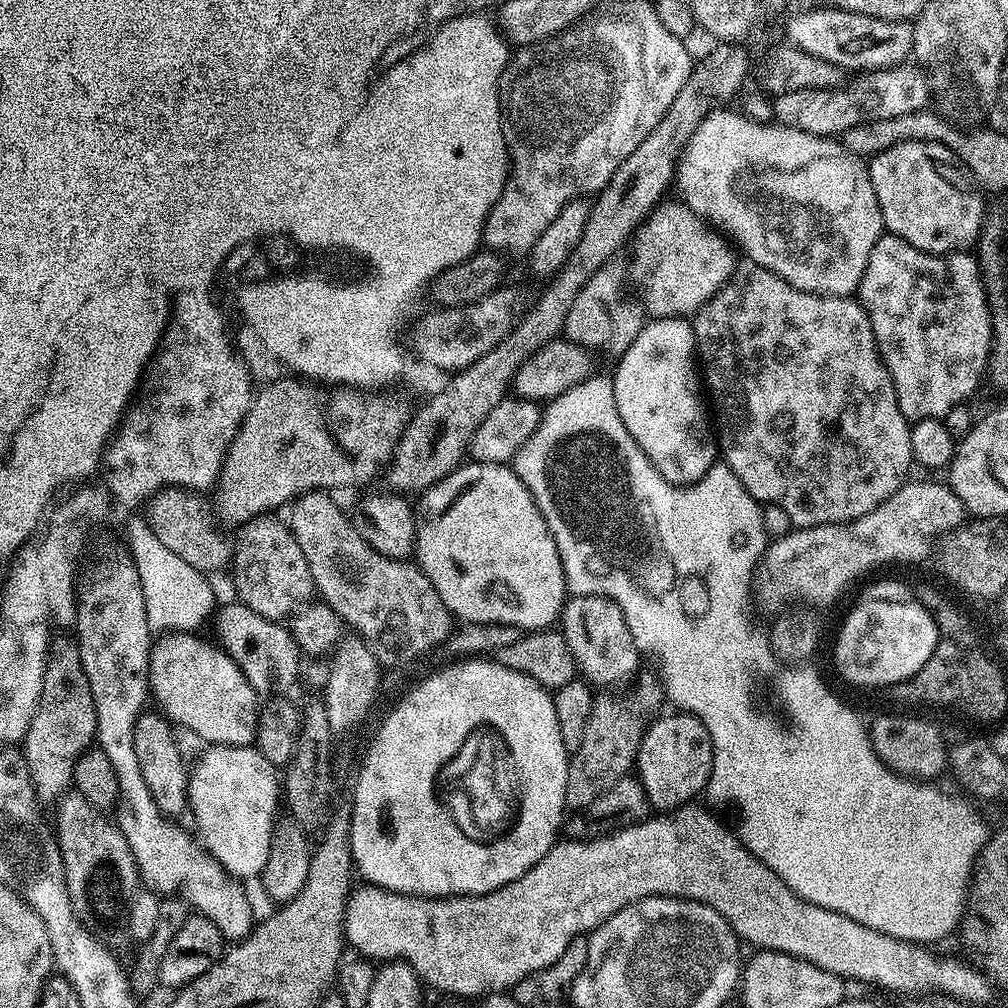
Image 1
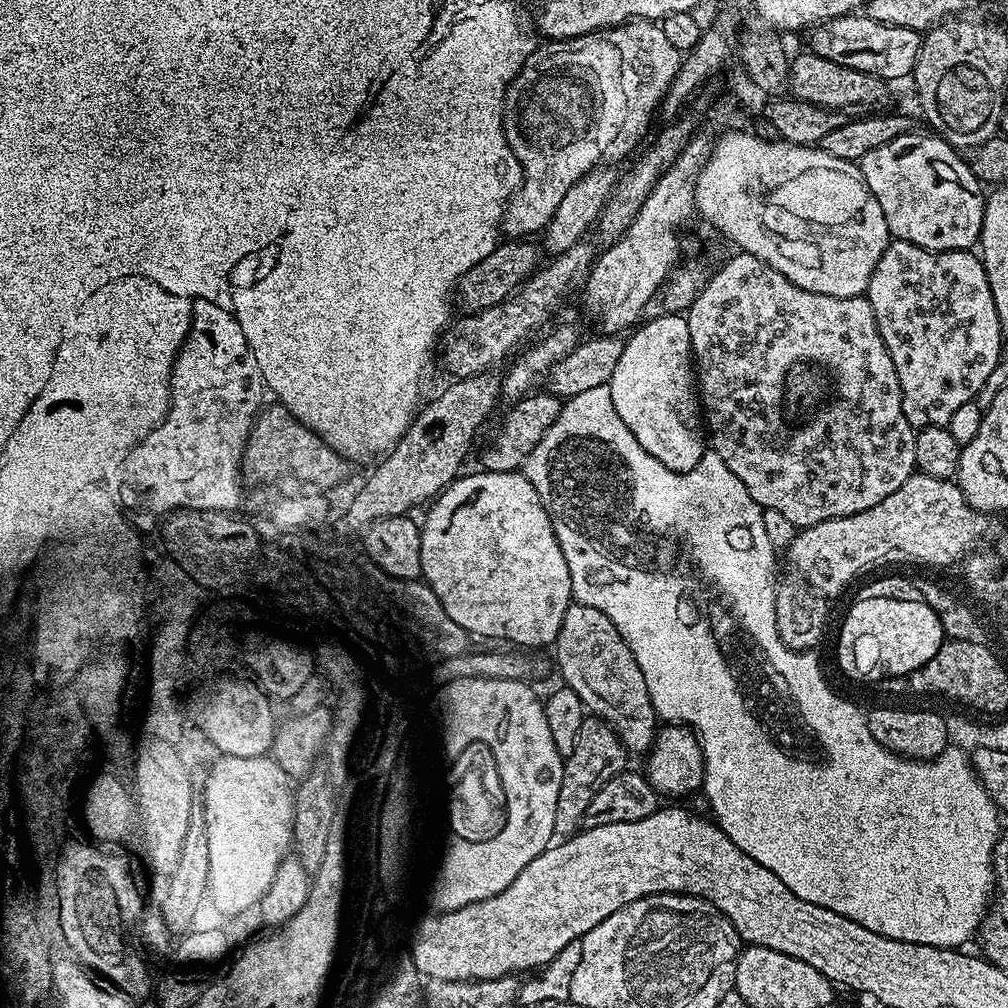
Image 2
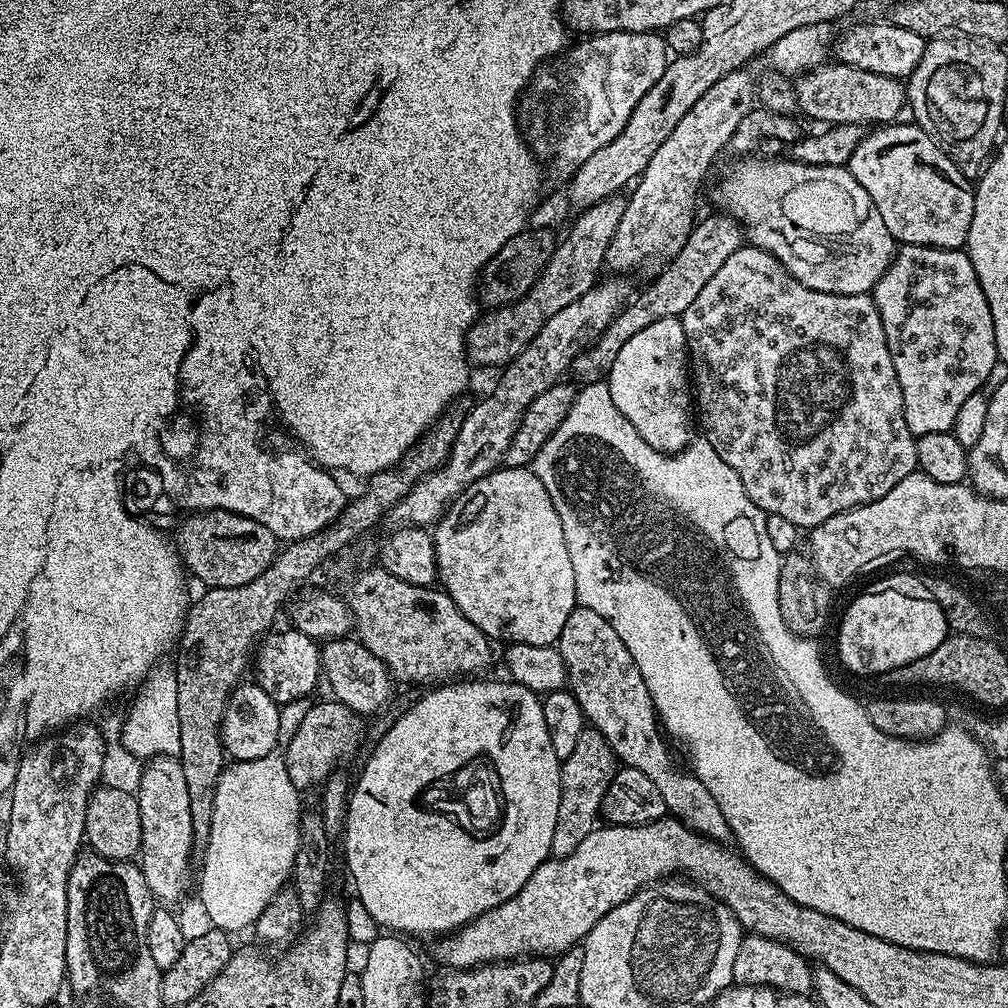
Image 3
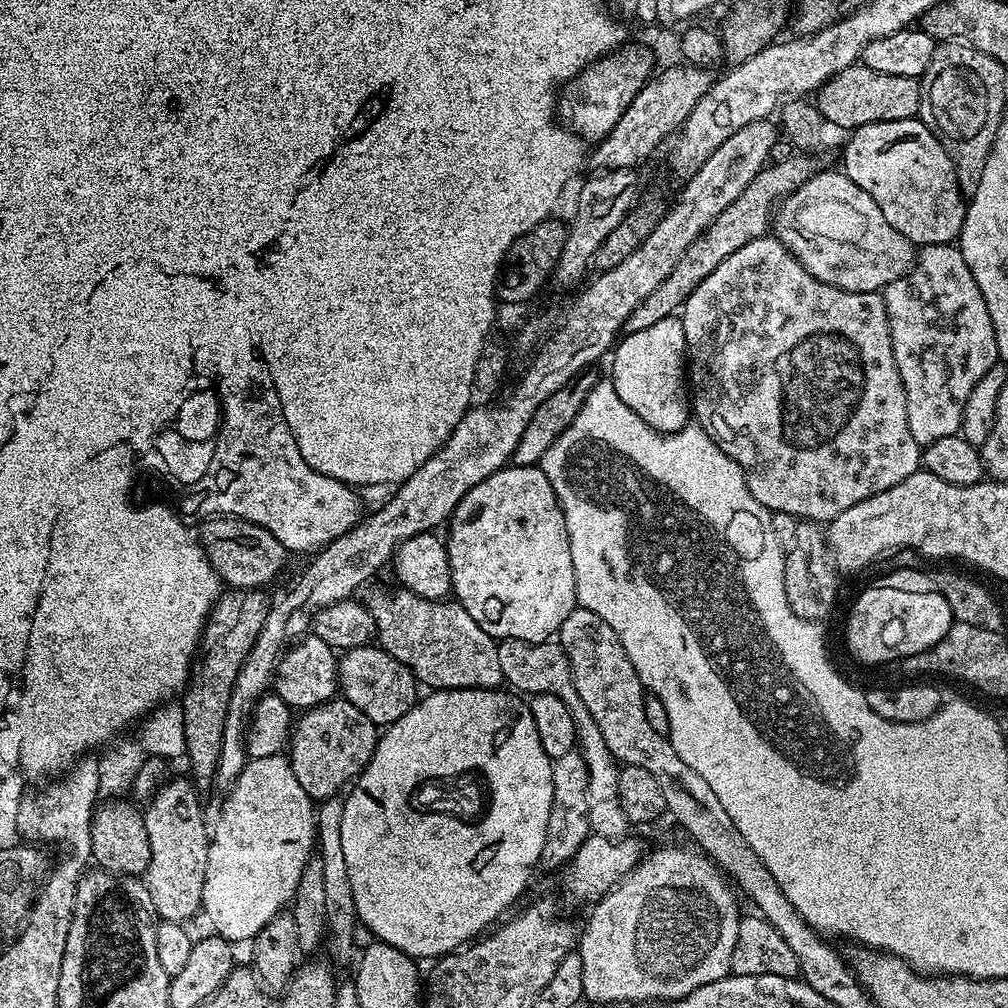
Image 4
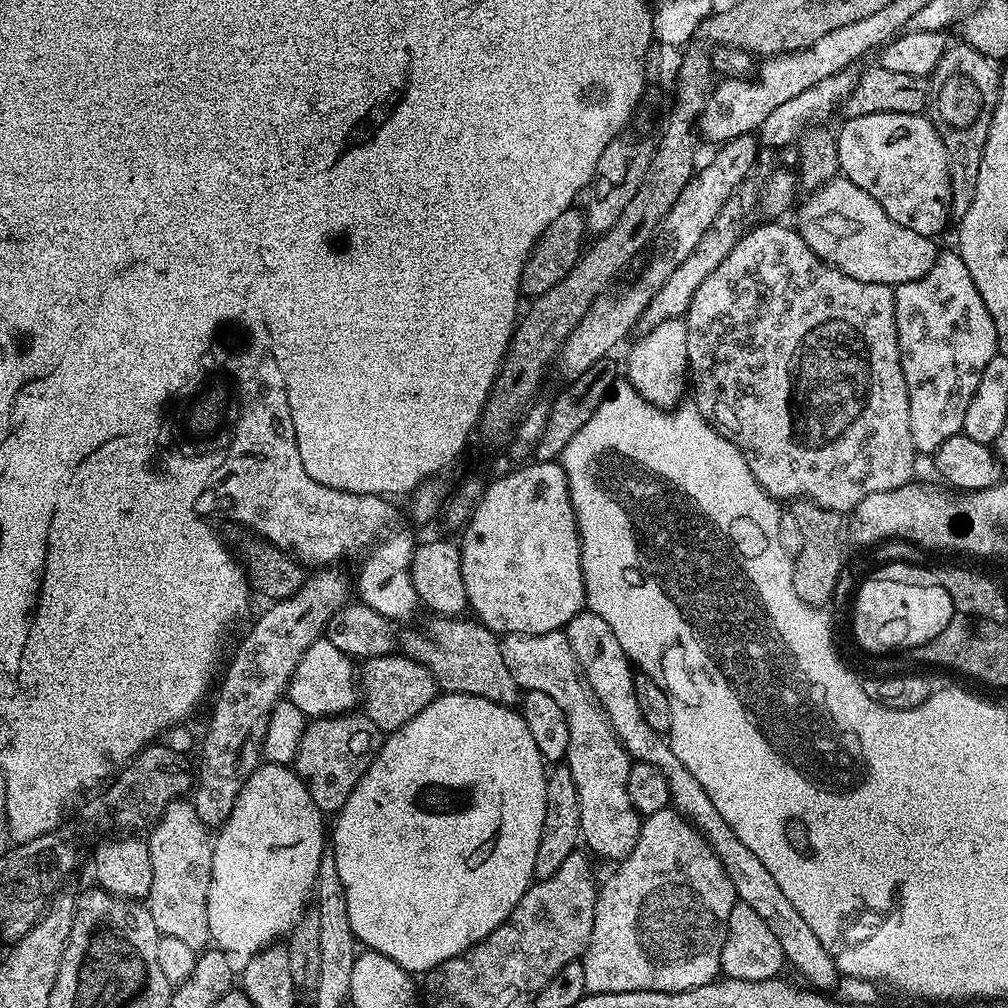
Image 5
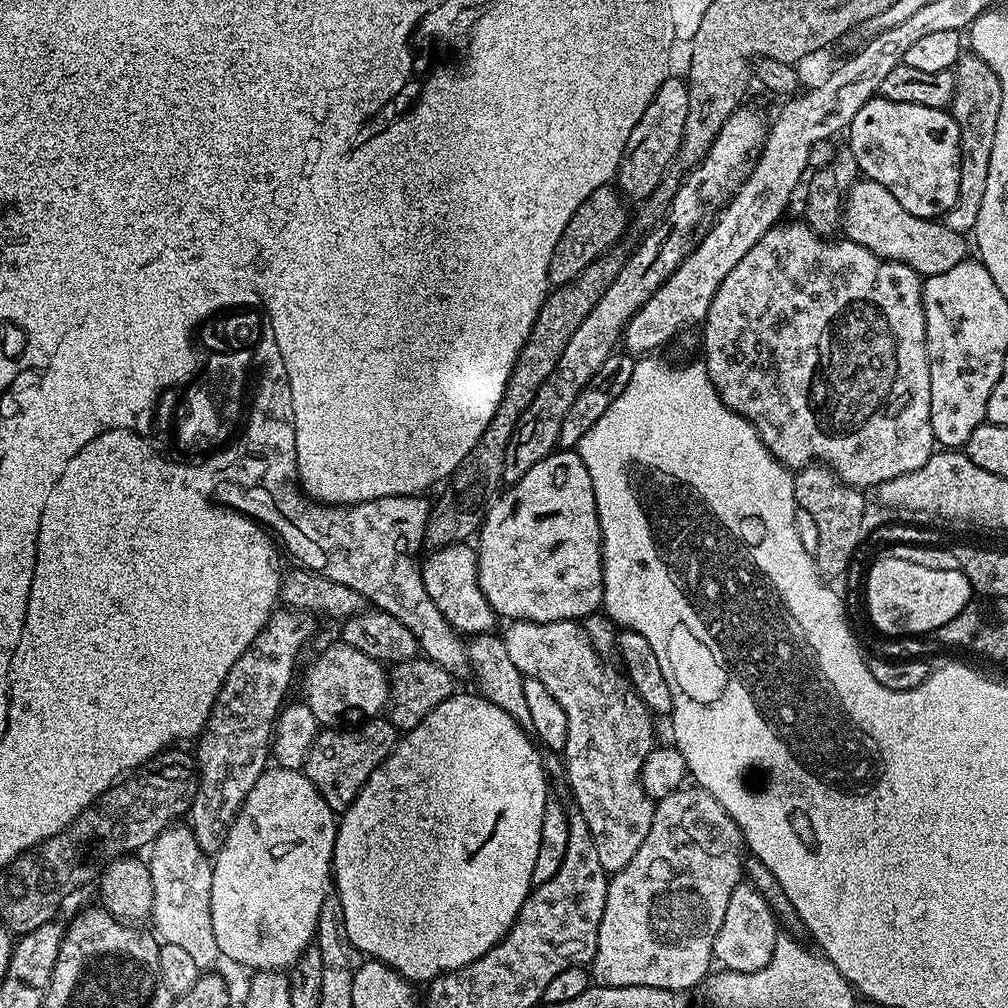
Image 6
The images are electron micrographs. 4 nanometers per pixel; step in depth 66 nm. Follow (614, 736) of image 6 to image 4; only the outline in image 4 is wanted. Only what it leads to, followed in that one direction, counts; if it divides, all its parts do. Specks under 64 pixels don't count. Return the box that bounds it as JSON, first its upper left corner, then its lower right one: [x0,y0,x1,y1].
[497,640,630,837]

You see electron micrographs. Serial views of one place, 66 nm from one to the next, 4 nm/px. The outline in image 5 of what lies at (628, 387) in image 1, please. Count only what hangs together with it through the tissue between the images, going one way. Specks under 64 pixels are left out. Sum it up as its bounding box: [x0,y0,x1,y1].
[627,319,690,410]

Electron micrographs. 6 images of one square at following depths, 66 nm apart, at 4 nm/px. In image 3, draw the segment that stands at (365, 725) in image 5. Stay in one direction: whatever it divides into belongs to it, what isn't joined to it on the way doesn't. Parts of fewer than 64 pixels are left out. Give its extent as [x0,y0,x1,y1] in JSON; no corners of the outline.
[283,698,366,790]

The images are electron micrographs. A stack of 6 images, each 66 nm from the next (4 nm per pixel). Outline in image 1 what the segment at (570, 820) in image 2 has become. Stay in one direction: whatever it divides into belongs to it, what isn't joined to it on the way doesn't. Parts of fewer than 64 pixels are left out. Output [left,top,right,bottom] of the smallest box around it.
[564,670,666,809]

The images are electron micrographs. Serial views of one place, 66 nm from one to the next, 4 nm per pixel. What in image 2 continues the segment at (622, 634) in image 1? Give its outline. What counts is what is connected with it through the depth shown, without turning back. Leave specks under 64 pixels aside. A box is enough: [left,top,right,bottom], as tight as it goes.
[554,602,658,753]

